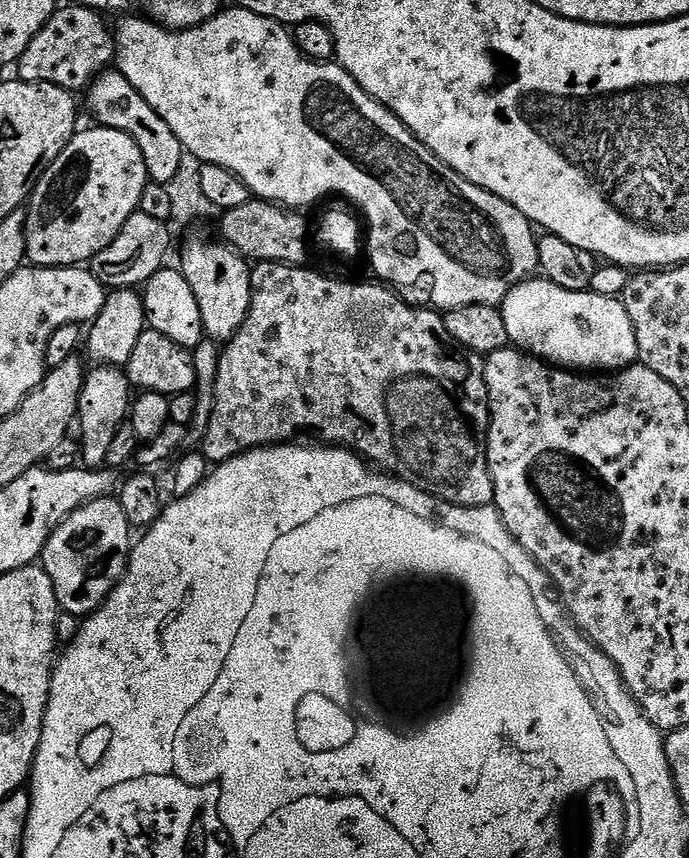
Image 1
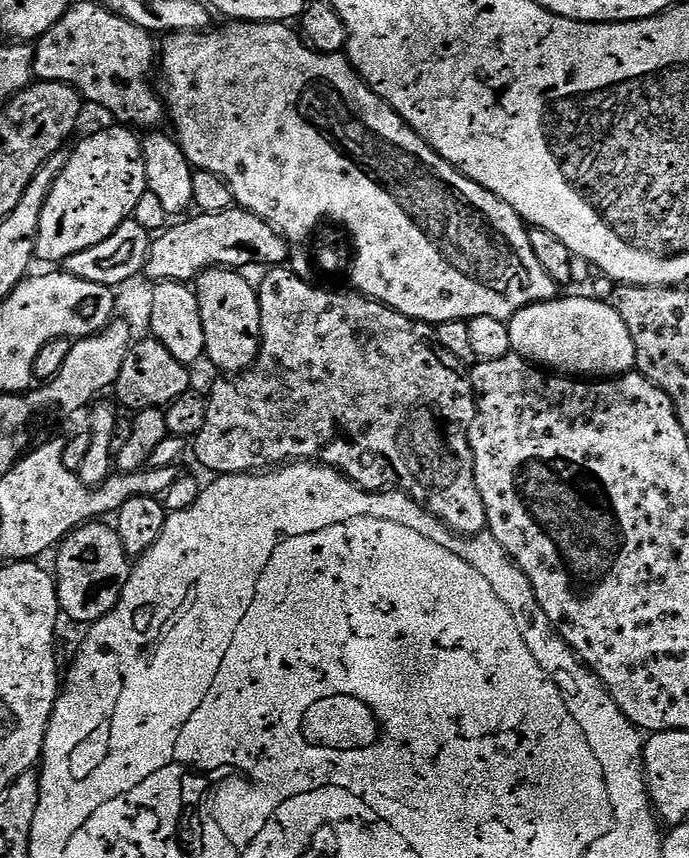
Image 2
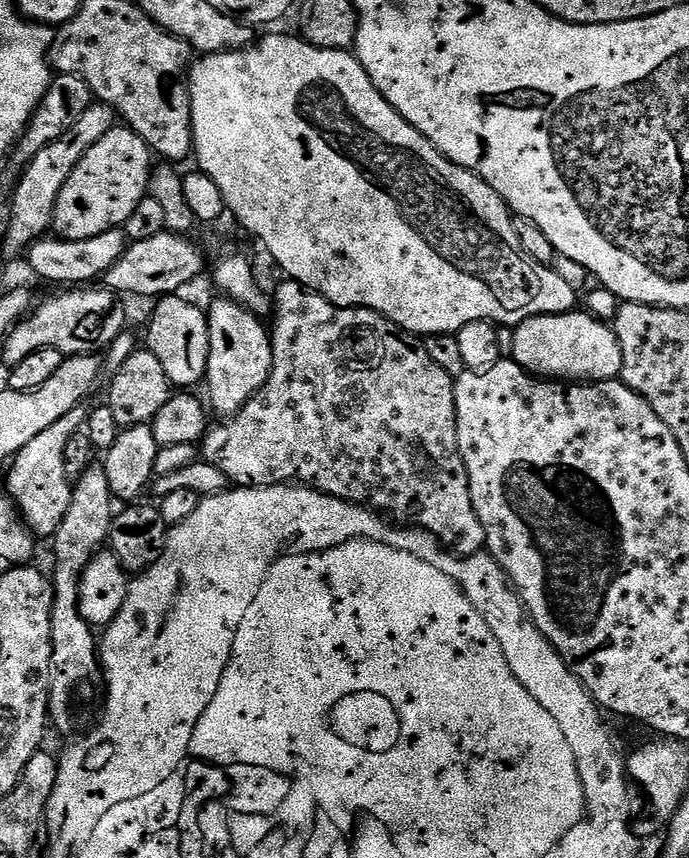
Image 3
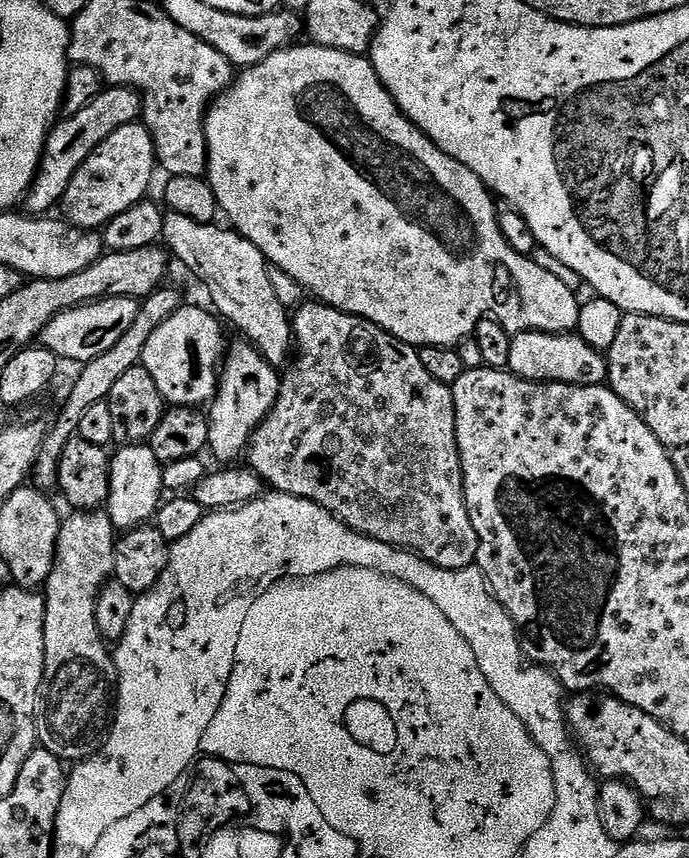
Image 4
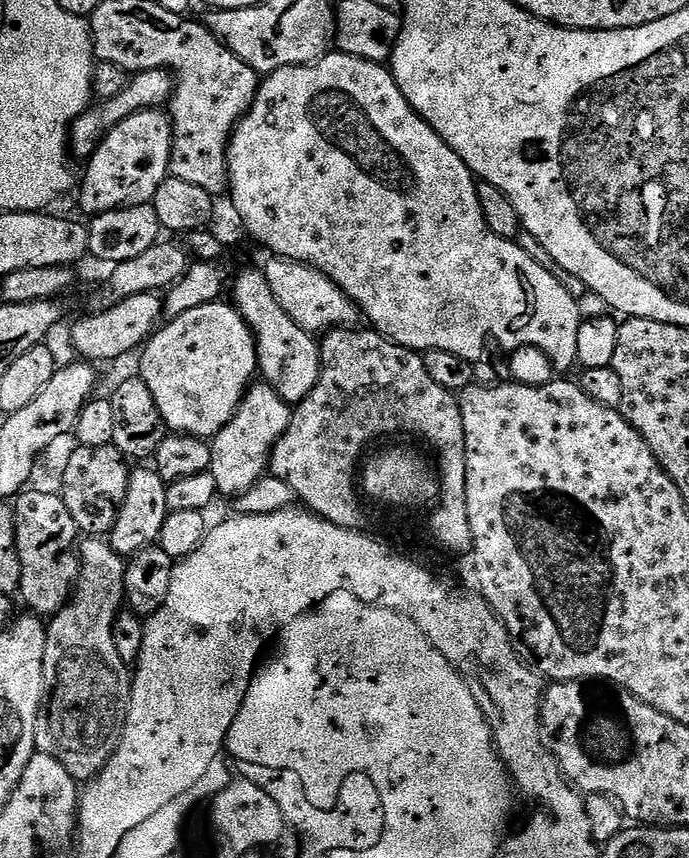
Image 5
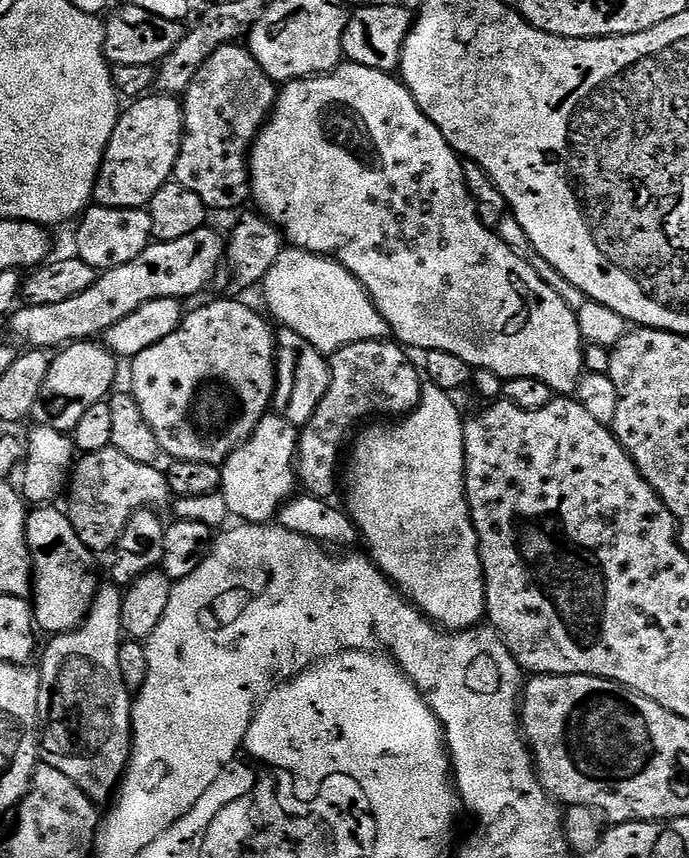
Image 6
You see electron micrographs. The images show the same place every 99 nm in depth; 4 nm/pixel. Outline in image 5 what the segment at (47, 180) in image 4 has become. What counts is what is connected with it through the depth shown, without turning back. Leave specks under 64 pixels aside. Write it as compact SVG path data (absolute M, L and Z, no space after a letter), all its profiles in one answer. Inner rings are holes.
M155 68L145 72L137 72L129 75L124 82L124 88L105 95L104 100L93 103L85 110L78 119L74 121L68 130L67 151L72 152L80 159L80 162L87 161L89 156L96 152L96 147L100 145L101 140L106 135L106 130L126 122L134 114L145 110L156 110L161 106L167 105L172 99L172 90L174 87L174 77L166 68ZM164 104L164 105L160 105Z

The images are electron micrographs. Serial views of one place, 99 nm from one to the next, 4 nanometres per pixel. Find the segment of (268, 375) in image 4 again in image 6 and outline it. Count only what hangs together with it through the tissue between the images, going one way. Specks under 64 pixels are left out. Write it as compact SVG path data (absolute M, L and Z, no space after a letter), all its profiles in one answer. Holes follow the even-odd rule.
M269 414L256 423L248 439L219 465L218 491L222 498L226 498L229 513L233 517L237 516L237 521L249 524L269 523L279 513L281 504L297 491L297 443L297 425L286 422L281 416Z

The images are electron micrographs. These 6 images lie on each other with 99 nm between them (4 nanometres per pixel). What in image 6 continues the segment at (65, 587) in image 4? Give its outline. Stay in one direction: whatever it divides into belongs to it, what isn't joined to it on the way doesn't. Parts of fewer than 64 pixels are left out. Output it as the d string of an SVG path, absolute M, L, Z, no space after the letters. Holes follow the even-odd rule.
M111 582L101 583L88 616L78 627L51 637L38 663L38 756L62 770L93 802L113 795L132 759L133 693L122 682L118 650L122 643L124 593Z

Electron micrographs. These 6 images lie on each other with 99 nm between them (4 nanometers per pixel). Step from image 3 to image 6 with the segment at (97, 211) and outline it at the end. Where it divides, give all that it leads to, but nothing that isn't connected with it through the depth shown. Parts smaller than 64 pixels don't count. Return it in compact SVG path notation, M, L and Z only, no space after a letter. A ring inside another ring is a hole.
M144 94L120 113L114 134L104 151L104 161L93 186L92 200L101 208L144 208L158 194L163 184L173 179L176 159L180 153L180 138L184 135L184 110L181 101L174 96Z

